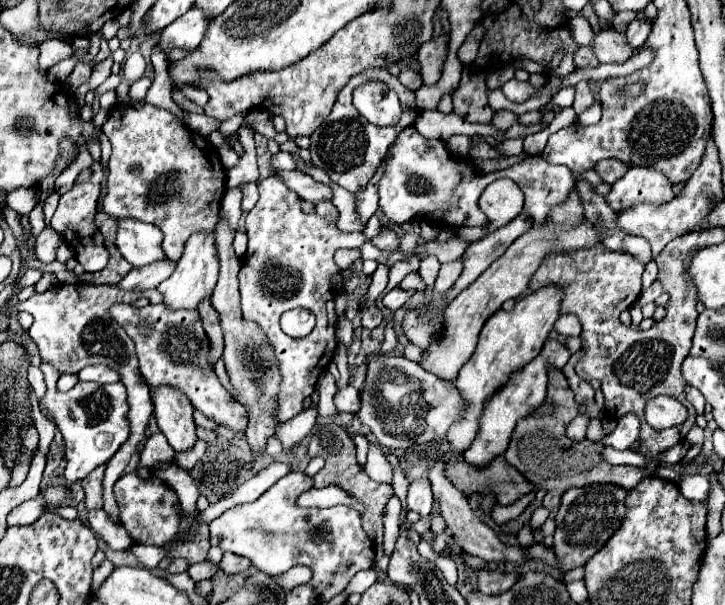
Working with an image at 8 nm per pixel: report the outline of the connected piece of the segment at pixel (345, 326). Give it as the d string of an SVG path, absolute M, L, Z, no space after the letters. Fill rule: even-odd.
M343 317L337 321L336 337L343 346L351 346L351 342L353 342L353 333L354 329L349 319Z

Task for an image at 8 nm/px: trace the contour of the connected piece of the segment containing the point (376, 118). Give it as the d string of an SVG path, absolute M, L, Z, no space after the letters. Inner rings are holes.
M369 80L357 86L353 92L353 104L363 118L367 118L369 123L377 126L393 126L398 123L402 115L396 92L387 88L387 84L383 84L381 80ZM395 104L397 104L397 110L395 110Z

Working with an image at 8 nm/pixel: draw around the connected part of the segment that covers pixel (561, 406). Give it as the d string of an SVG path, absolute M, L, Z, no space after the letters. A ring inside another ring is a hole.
M557 368L549 370L549 388L547 388L545 400L547 402L553 400L557 404L557 412L549 414L549 416L527 416L527 418L519 420L503 456L511 466L515 466L523 476L527 476L527 480L531 480L533 484L547 490L547 496L543 498L543 506L549 510L549 518L545 520L541 530L545 536L553 536L555 512L559 508L561 494L567 488L603 482L603 484L619 484L627 490L631 490L631 488L635 488L635 484L639 484L639 480L643 480L647 476L647 472L643 472L643 468L635 468L635 466L625 466L625 464L613 466L613 464L605 462L601 456L603 448L605 448L603 444L595 444L587 438L583 438L583 440L569 440L567 438L565 428L569 424L569 418L577 416L579 408L577 408L575 394L569 388L565 374Z

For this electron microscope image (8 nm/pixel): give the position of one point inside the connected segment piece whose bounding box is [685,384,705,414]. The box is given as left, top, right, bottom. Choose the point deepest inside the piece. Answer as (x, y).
(694, 396)

